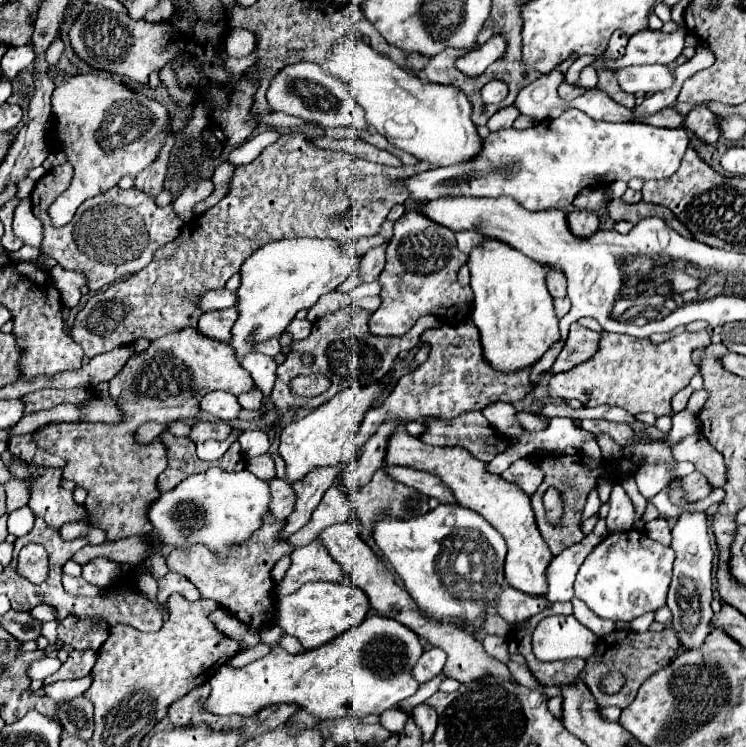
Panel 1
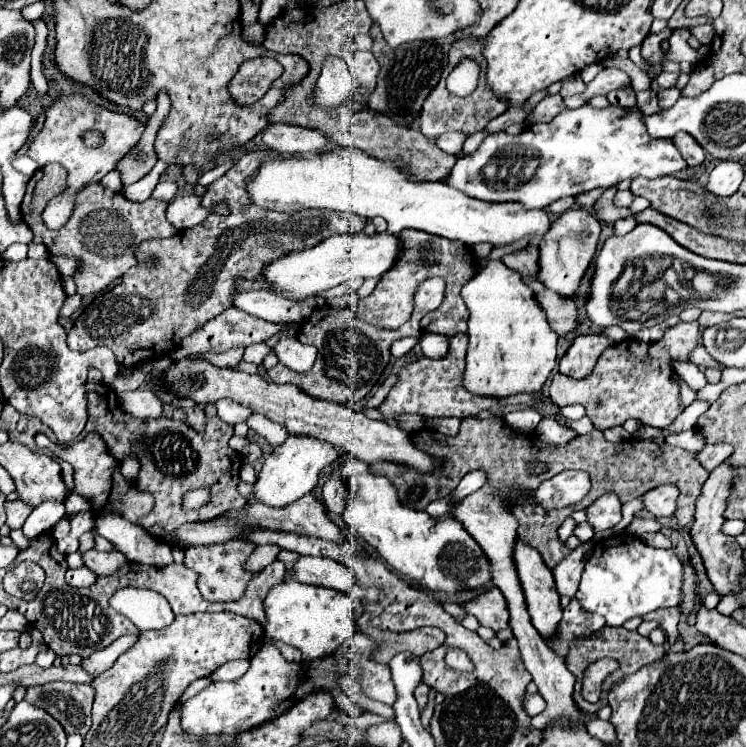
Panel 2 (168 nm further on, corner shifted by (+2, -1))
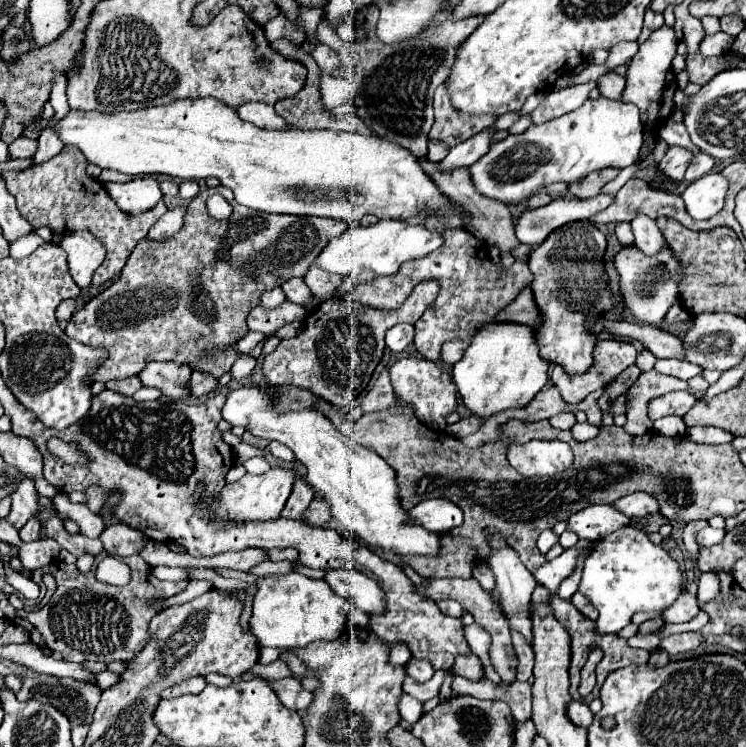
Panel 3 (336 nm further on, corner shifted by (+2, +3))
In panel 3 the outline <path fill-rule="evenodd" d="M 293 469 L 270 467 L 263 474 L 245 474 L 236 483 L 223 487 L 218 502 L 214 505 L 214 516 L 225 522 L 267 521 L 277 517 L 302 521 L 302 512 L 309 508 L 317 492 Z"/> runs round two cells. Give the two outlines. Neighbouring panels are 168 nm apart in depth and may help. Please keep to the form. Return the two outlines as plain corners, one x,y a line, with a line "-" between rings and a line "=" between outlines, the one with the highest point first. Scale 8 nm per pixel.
270,467
263,474
245,474
236,483
223,487
218,502
214,505
214,516
225,522
267,521
280,516
293,491
294,481
299,477
297,471
283,467
=
297,477
297,480
294,481
293,491
290,493
289,500
285,503
280,517
302,521
302,512
309,508
309,504
316,496
317,492
312,489
307,480

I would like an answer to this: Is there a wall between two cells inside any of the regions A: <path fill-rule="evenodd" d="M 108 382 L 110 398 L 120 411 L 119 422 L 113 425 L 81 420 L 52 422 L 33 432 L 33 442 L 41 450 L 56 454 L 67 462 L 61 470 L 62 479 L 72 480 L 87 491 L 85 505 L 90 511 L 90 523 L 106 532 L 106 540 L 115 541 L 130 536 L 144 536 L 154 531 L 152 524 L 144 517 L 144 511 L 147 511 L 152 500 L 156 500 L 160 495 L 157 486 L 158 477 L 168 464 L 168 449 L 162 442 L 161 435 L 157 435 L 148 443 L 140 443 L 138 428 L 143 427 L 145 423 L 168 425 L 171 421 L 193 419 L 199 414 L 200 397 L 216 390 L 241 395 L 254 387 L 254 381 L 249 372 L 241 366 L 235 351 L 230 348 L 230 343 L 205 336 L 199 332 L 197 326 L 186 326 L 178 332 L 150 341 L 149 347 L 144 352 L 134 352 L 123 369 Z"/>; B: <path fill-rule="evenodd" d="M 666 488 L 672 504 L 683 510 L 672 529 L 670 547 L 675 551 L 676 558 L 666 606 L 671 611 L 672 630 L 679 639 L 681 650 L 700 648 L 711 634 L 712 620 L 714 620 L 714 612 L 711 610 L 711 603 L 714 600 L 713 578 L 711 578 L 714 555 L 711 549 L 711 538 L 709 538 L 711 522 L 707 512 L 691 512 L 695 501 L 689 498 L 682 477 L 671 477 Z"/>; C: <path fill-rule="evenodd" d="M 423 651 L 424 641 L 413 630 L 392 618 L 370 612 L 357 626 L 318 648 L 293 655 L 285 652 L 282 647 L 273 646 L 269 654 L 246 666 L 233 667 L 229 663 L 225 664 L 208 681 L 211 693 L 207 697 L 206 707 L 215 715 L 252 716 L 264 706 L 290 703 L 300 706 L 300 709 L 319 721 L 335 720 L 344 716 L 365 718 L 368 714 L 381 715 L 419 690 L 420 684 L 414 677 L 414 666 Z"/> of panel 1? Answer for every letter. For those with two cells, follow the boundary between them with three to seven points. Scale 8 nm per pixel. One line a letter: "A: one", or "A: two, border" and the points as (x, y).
A: one
B: one
C: one

